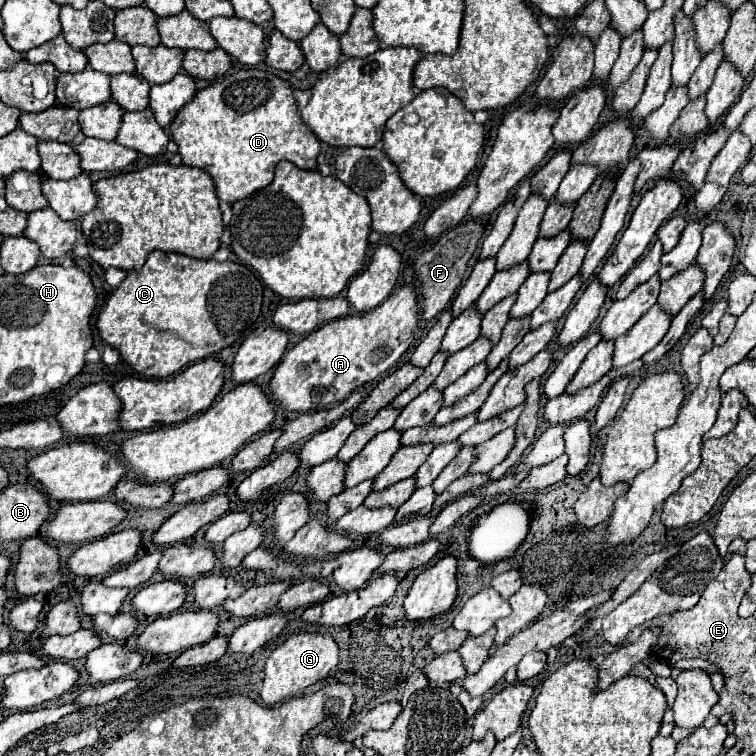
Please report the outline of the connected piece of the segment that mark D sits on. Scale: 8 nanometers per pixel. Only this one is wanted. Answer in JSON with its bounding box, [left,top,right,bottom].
[171,69,319,203]

